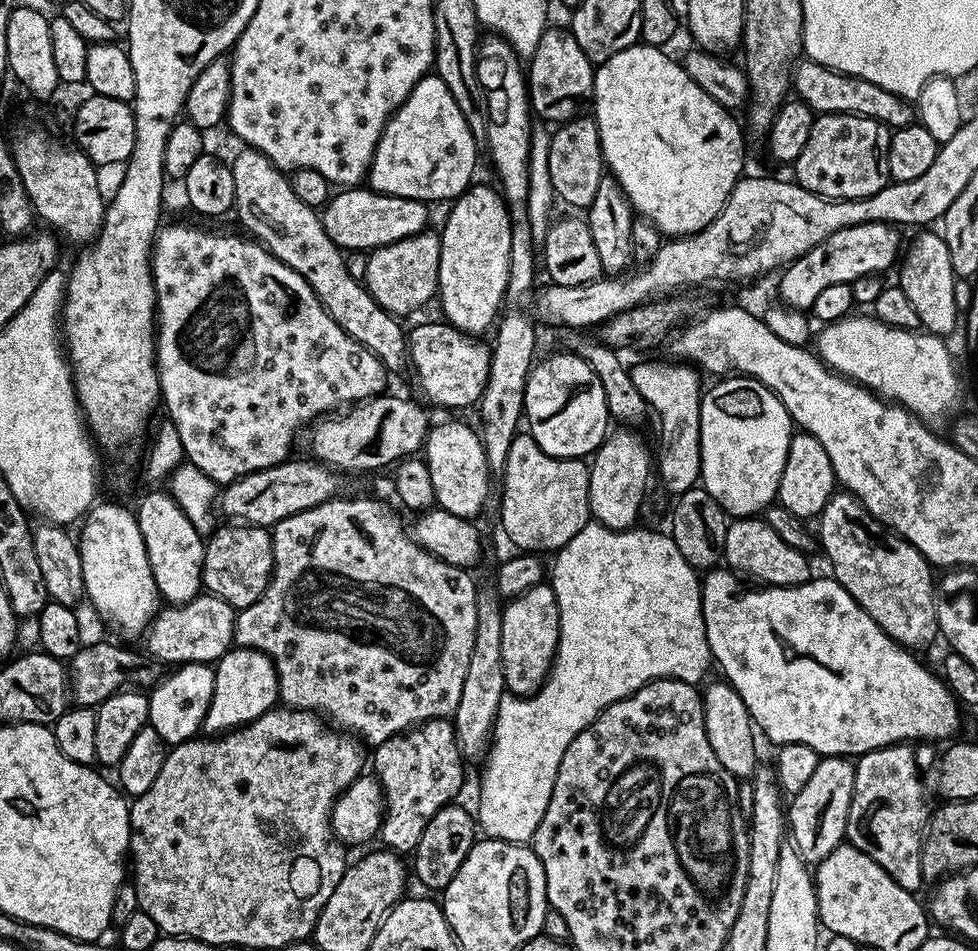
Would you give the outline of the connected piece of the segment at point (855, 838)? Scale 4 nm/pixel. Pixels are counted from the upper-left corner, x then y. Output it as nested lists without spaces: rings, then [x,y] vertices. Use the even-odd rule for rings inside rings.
[[[928,742],[891,744],[868,752],[855,761],[847,843],[874,858],[874,862],[878,862],[898,886],[913,894],[919,893],[920,884],[925,883],[922,850],[933,807],[934,773],[938,768],[938,752],[932,748],[935,747]]]

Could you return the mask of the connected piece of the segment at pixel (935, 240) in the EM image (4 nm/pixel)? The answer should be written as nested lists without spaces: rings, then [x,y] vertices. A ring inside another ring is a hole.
[[[924,230],[910,244],[908,250],[902,256],[904,266],[900,272],[898,286],[910,298],[914,310],[918,313],[921,325],[927,328],[931,335],[941,338],[947,337],[956,326],[960,313],[954,303],[954,286],[956,277],[953,274],[953,267],[950,263],[950,252],[946,247],[943,235],[934,230]],[[958,319],[958,320],[957,320]],[[957,320],[957,324],[956,324]]]

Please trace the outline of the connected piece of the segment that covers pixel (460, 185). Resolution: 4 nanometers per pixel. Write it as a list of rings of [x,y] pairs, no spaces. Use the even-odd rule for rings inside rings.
[[[426,75],[386,122],[366,177],[367,187],[402,198],[451,202],[473,183],[476,144],[477,137],[472,135],[466,118],[462,118],[454,94],[446,90],[446,82],[438,75]]]

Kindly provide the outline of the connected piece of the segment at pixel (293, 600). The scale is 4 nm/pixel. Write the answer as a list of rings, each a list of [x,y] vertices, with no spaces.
[[[344,499],[327,500],[274,525],[271,529],[274,550],[272,577],[258,602],[249,608],[239,609],[235,643],[239,647],[253,648],[272,657],[280,687],[279,703],[283,707],[315,712],[331,721],[337,729],[359,738],[365,745],[375,746],[418,724],[425,724],[428,720],[455,717],[458,701],[462,698],[462,685],[466,682],[466,669],[470,667],[470,650],[474,650],[478,584],[472,581],[473,573],[469,569],[442,562],[416,543],[406,524],[404,528],[403,522],[386,505],[376,500]]]

